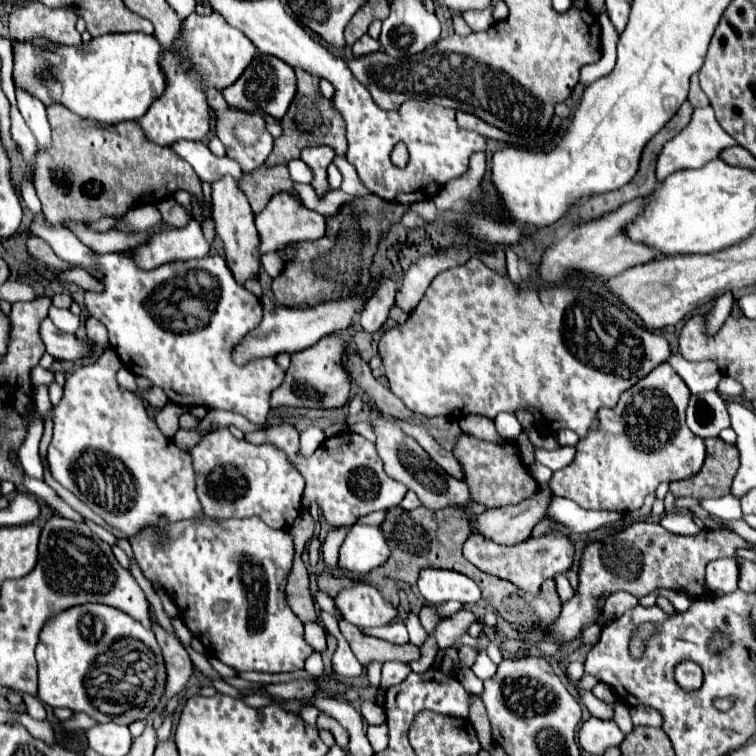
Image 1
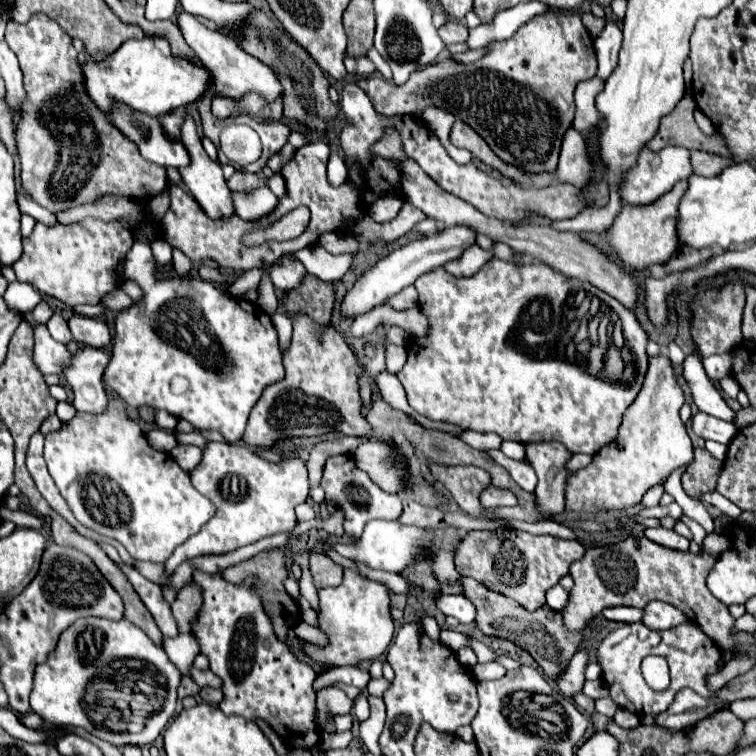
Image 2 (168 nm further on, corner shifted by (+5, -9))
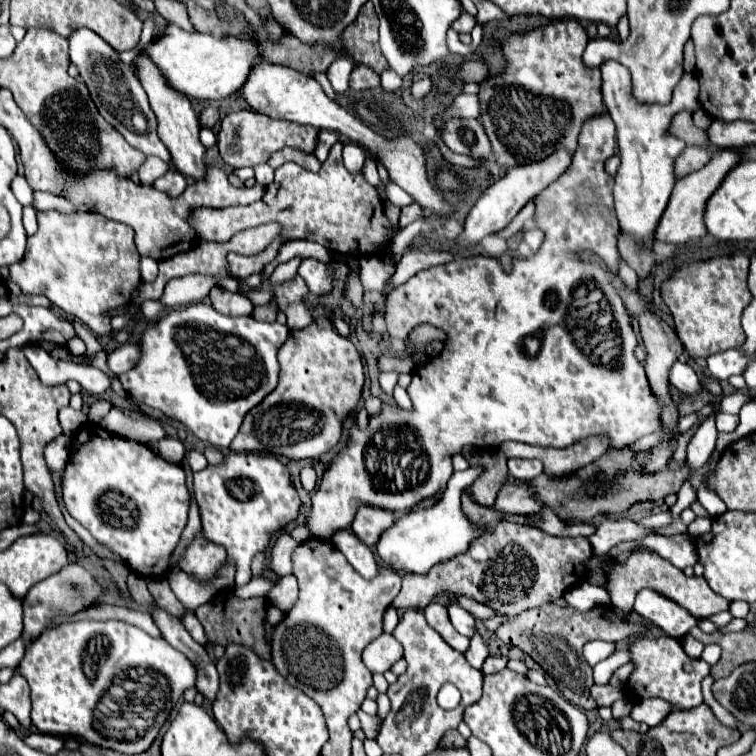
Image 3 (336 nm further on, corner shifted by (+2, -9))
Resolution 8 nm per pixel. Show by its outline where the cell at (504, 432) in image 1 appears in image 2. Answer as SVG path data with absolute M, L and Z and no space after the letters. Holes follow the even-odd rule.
M472 430L460 431L456 437L462 439L464 443L468 443L474 449L480 449L480 451L498 449L500 443L502 443L500 435L494 435L494 433L476 433L476 431Z

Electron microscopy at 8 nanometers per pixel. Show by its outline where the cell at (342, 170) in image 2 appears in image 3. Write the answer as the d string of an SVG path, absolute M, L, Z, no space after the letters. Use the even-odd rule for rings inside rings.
M345 143L343 147L343 165L347 165L349 173L359 173L363 167L363 161L367 157L367 151L361 145Z

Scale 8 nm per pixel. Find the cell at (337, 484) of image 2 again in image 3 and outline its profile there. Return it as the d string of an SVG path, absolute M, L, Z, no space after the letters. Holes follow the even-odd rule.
M361 505L355 521L351 525L351 531L365 543L365 545L375 545L379 535L391 527L395 521L395 515L389 509L375 509L371 505Z

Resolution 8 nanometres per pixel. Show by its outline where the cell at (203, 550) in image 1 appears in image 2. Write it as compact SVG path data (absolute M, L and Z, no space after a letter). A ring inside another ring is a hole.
M196 573L194 581L204 589L204 605L200 607L200 613L192 623L192 633L198 639L202 653L210 659L210 669L222 679L224 699L218 705L222 713L240 715L246 721L262 719L266 725L270 725L272 731L278 733L278 737L290 741L290 747L294 749L312 749L314 745L318 745L320 731L316 721L316 693L312 687L316 679L314 669L304 659L298 659L294 651L288 649L280 639L276 639L272 623L264 613L260 599L250 589L252 581L248 579L244 585L228 585L224 583L220 573Z

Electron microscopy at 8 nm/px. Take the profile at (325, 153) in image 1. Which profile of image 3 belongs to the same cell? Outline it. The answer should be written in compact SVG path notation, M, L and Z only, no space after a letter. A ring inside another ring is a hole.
M337 141L325 163L321 165L319 173L311 173L295 163L285 163L279 169L275 169L275 181L267 187L263 199L259 199L253 205L247 207L227 207L227 209L211 209L211 207L199 207L189 213L189 225L195 229L197 241L215 241L215 243L227 243L235 233L257 227L261 223L279 221L283 223L285 231L279 239L275 239L263 253L257 255L239 255L239 253L227 253L227 267L229 275L243 281L253 273L259 273L267 263L271 263L279 247L287 241L295 239L307 239L323 245L329 253L339 255L369 255L373 253L373 247L385 241L389 221L383 213L383 203L375 191L373 185L369 185L363 175L351 175L341 163L341 143Z

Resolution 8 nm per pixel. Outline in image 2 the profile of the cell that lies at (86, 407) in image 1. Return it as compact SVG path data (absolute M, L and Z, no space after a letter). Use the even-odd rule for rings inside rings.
M118 397L110 399L108 413L102 413L100 417L88 413L76 413L72 421L62 423L60 431L46 435L44 459L48 463L48 471L60 495L66 499L74 517L82 525L94 529L96 533L122 543L126 551L138 561L164 563L178 545L182 545L190 535L198 533L200 527L206 521L210 521L210 517L216 513L212 501L208 501L192 487L190 475L184 469L180 469L178 463L172 461L168 453L154 451L148 445L138 423L126 417L124 403ZM90 489L100 491L98 503L92 499Z

